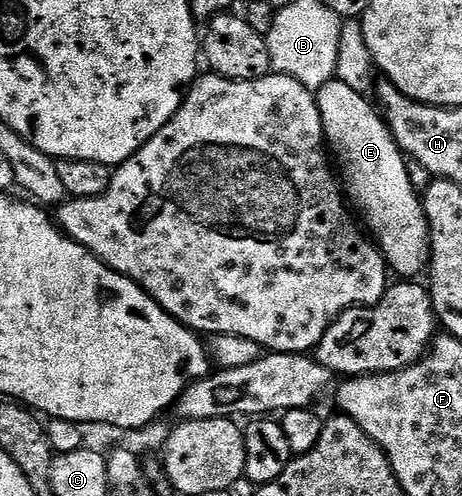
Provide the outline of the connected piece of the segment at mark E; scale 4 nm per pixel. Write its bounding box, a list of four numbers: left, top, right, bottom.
[315,78,430,277]

